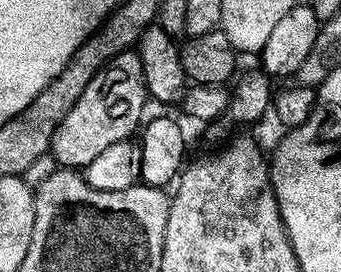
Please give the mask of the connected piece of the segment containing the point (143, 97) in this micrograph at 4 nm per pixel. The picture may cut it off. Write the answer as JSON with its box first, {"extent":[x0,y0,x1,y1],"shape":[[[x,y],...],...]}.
{"extent":[49,56,148,170],"shape":[[[121,56],[113,57],[96,75],[92,75],[92,81],[84,87],[76,103],[72,103],[68,115],[64,115],[64,119],[56,127],[49,156],[55,157],[59,166],[81,170],[90,165],[96,155],[127,140],[131,136],[130,132],[139,128],[143,120],[142,108],[148,102],[145,79],[139,71],[118,73],[122,69],[122,60]]]}

